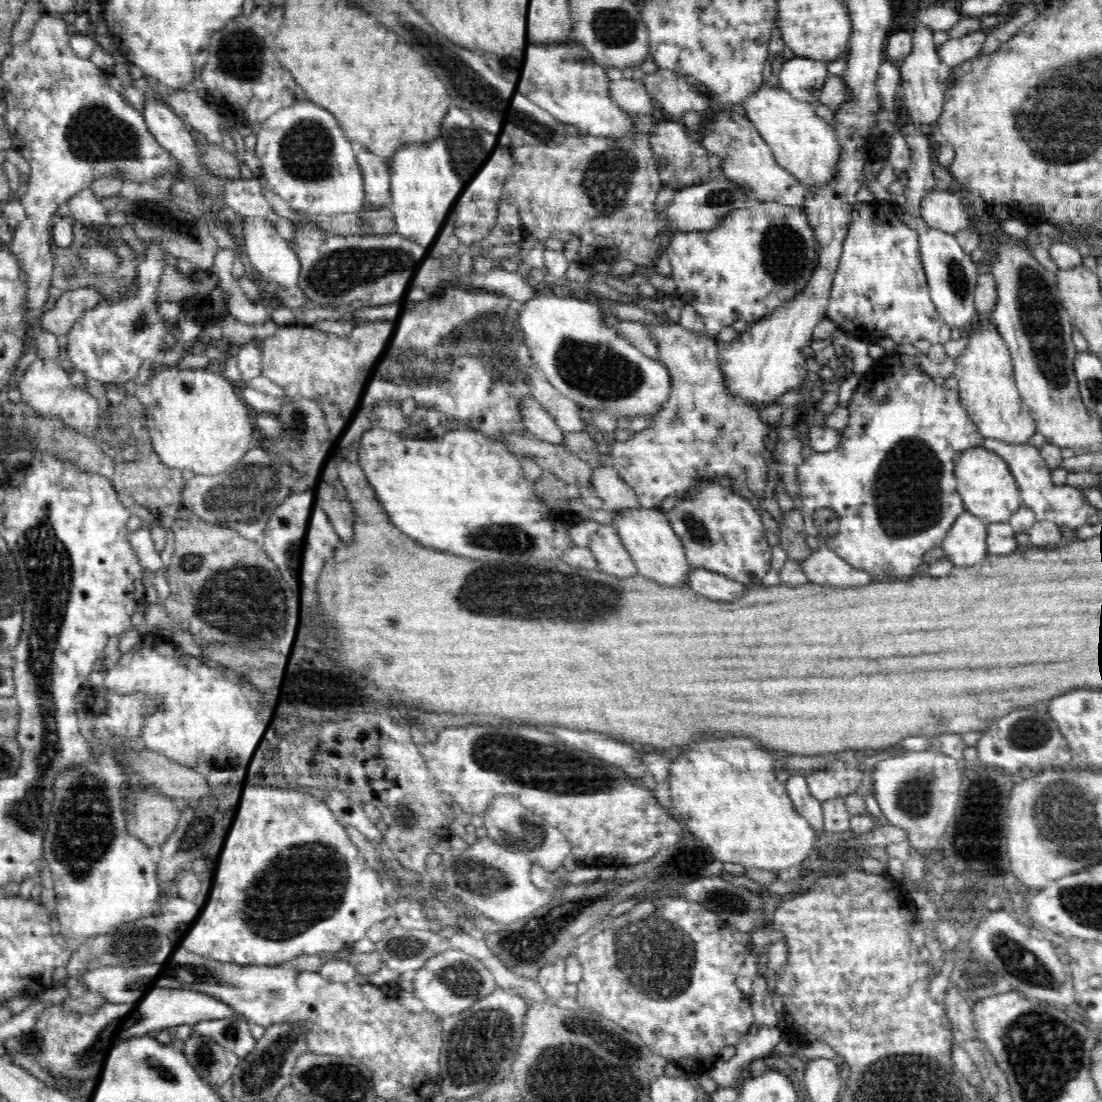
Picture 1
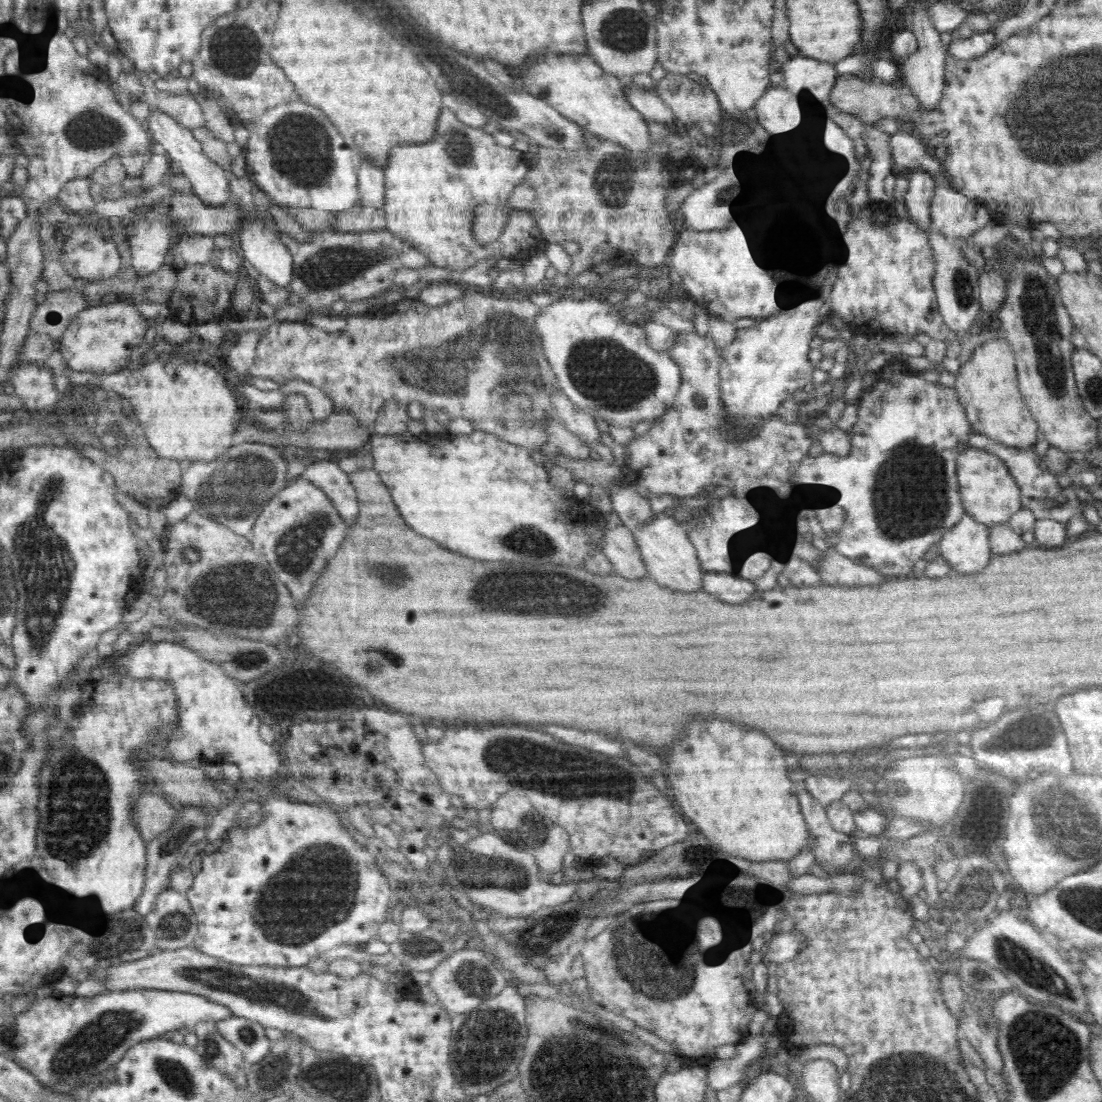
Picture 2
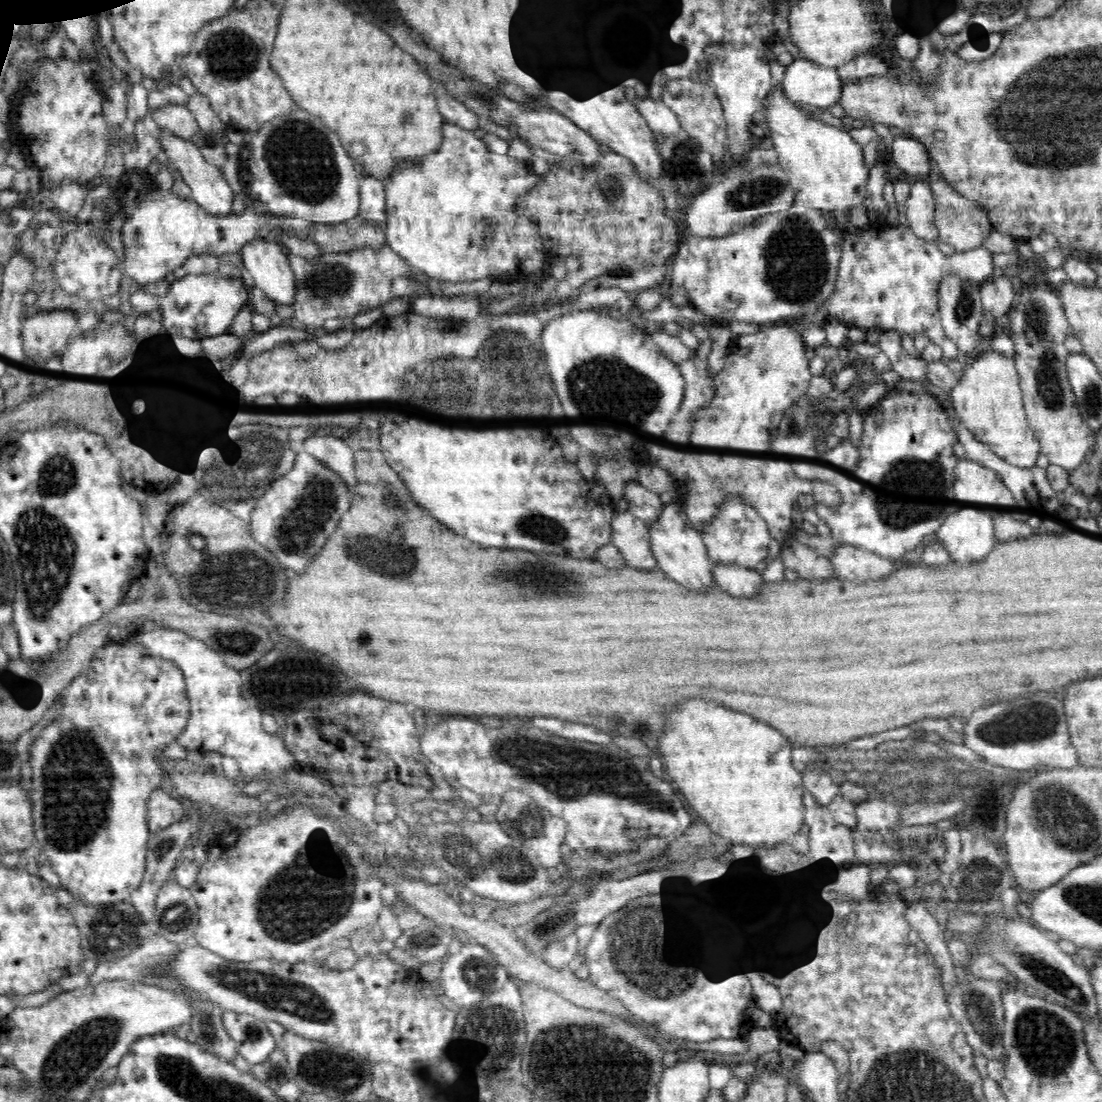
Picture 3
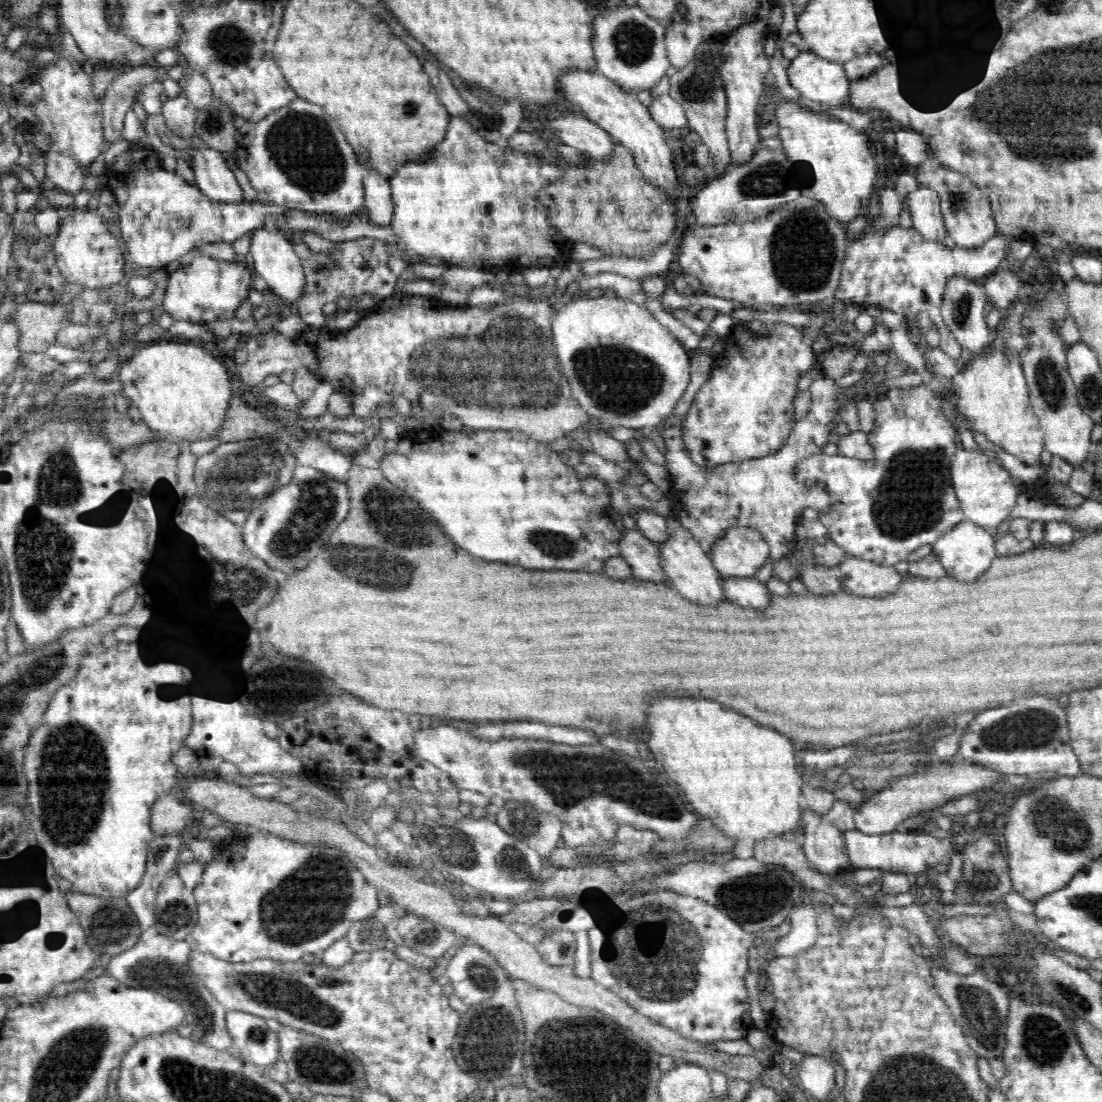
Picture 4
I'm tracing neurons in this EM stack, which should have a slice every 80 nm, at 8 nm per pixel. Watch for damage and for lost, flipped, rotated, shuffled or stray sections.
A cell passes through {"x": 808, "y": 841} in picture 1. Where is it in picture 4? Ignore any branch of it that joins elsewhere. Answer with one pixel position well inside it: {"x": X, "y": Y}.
{"x": 742, "y": 777}

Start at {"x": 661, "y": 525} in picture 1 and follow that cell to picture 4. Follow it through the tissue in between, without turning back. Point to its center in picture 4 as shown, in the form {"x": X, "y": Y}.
{"x": 690, "y": 571}

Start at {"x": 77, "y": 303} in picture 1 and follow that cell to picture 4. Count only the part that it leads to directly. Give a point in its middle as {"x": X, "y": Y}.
{"x": 40, "y": 324}

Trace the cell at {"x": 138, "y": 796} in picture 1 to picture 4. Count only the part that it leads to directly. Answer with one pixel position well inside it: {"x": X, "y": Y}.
{"x": 169, "y": 816}

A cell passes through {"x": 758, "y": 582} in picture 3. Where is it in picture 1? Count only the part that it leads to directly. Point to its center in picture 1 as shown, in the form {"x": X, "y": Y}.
{"x": 710, "y": 585}

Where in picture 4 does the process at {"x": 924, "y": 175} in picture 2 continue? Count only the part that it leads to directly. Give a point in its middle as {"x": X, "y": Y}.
{"x": 925, "y": 208}

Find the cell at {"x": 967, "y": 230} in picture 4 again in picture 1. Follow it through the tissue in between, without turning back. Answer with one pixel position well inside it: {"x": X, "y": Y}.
{"x": 943, "y": 208}

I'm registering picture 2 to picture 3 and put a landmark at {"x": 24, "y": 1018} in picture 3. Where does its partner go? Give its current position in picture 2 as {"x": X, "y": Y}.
{"x": 24, "y": 1020}

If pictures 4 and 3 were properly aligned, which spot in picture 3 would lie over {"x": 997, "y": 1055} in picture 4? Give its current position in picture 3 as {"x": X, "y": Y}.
{"x": 997, "y": 1052}

